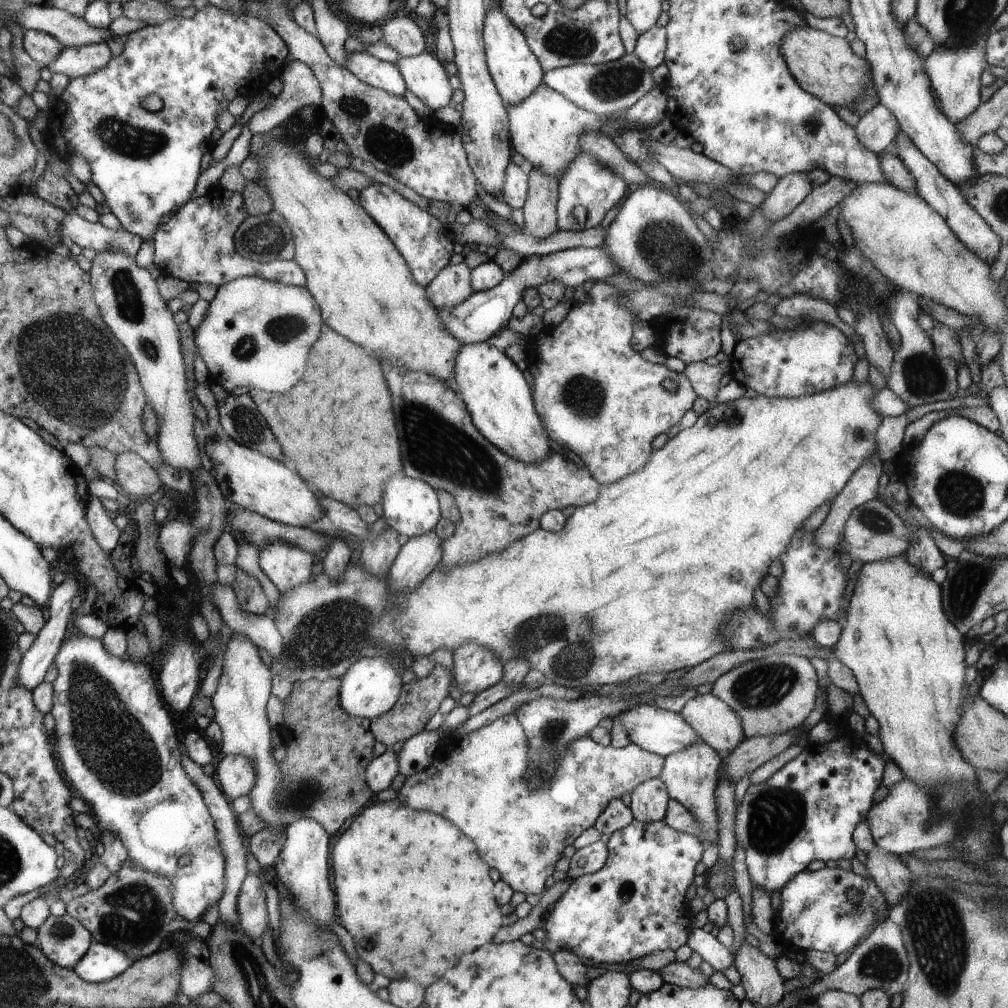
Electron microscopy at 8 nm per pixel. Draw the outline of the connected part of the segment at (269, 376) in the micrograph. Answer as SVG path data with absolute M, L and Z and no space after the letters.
M244 276L232 280L230 283L218 288L215 297L208 304L208 312L196 328L196 331L194 331L194 342L196 343L197 353L204 358L204 362L211 374L211 382L223 386L229 393L231 393L234 388L248 386L250 389L262 388L262 390L268 390L268 392L282 392L282 394L284 394L284 392L290 390L296 382L300 382L300 378L304 376L310 348L312 348L312 344L314 344L316 340L319 340L319 335L322 334L324 325L325 322L323 320L322 310L319 308L319 303L306 287L286 285L280 281L270 281L257 276Z

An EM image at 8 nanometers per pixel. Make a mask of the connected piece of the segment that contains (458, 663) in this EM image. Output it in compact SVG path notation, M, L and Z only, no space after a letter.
M468 640L468 644L454 652L453 660L452 674L456 686L465 694L486 691L503 678L503 661L495 652L476 642Z

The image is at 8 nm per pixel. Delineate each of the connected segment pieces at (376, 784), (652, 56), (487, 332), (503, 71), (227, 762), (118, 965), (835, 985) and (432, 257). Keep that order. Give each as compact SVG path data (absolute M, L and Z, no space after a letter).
M390 748L382 755L372 760L366 770L367 784L377 795L382 790L392 786L394 778L399 773L399 757Z
M657 26L650 31L639 34L634 52L648 68L654 70L662 62L666 62L667 29Z
M576 247L568 250L552 252L546 256L530 256L516 270L506 274L502 283L490 290L475 291L468 300L454 308L439 310L443 324L448 332L464 345L483 343L506 330L512 318L514 306L520 302L524 291L537 288L546 282L559 282L566 287L576 288L586 280L602 281L606 276L620 273L620 266L604 248Z
M494 8L488 12L483 26L487 67L490 69L491 76L494 78L496 88L499 95L503 97L505 105L516 106L516 104L523 103L543 83L544 69L522 33L503 9Z
M242 754L225 755L218 764L215 772L216 782L228 800L236 800L247 795L256 784L254 764Z
M94 942L72 972L76 972L82 980L100 984L122 975L132 963L132 957L126 956L122 950Z
M888 917L878 924L872 933L854 948L850 956L843 957L838 968L832 974L822 975L815 982L812 990L806 988L807 996L811 999L818 998L826 990L841 990L845 993L862 993L870 989L884 988L884 992L890 992L892 996L896 992L903 992L906 987L909 971L909 958L904 944L902 930Z
M375 181L374 184L359 192L360 205L406 258L415 280L424 287L430 284L439 272L448 266L452 256L452 246L454 246L446 238L442 222L430 216L426 210L418 208L416 204L408 202L408 199L385 184Z

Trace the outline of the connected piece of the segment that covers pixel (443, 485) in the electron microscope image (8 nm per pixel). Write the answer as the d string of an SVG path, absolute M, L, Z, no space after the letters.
M377 358L384 366L384 372L388 372L392 396L396 396L396 416L400 416L404 444L403 473L408 478L432 485L436 490L445 490L454 497L459 508L460 520L455 524L455 532L450 538L443 540L443 559L439 562L439 568L446 566L452 569L484 559L488 555L500 554L516 540L522 540L524 536L536 532L540 528L539 520L546 512L554 509L564 510L566 506L586 506L598 500L602 485L586 467L577 466L555 451L548 456L548 460L534 464L526 464L508 456L476 428L463 397L453 386L437 376L430 376L428 372L412 372L406 366L398 366L384 358Z

